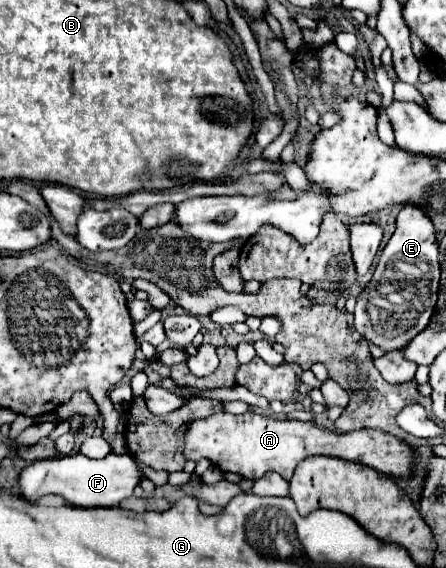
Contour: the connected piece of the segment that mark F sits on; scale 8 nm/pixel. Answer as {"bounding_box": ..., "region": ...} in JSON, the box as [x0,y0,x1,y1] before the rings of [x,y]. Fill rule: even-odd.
{"bounding_box":[19,453,141,507],"region":[[[81,453],[67,455],[49,461],[33,461],[19,473],[19,495],[29,501],[37,501],[47,495],[59,495],[73,507],[115,507],[123,499],[133,495],[141,473],[137,471],[131,455],[109,453],[103,459],[89,459]]]}

